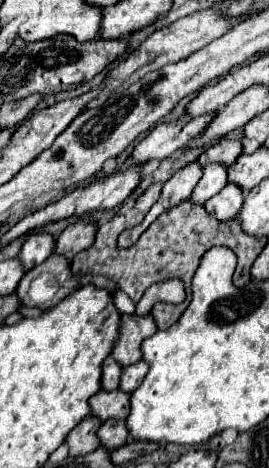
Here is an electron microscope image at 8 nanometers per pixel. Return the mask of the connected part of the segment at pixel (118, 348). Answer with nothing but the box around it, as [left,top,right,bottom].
[111,315,157,365]

